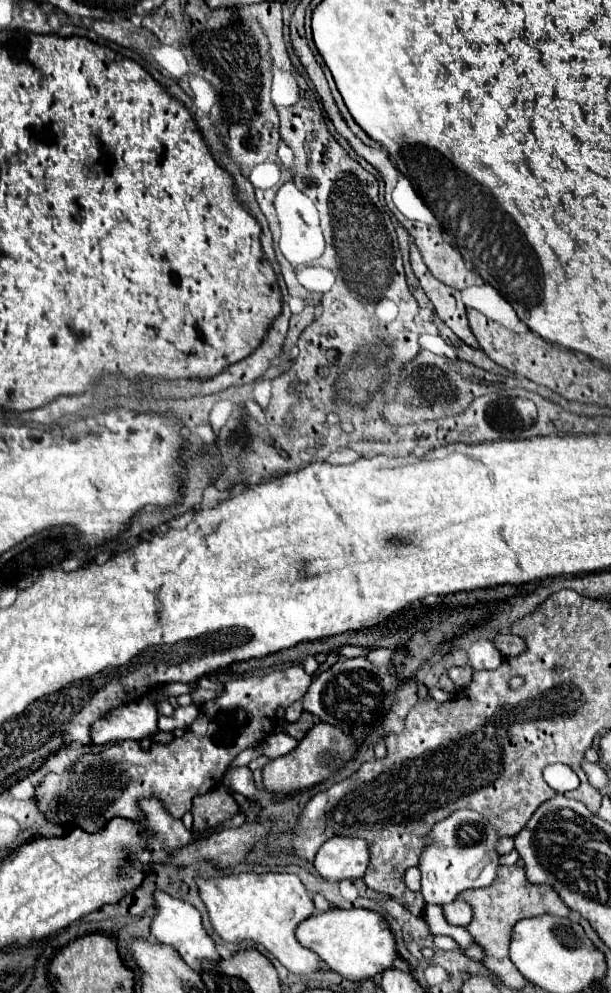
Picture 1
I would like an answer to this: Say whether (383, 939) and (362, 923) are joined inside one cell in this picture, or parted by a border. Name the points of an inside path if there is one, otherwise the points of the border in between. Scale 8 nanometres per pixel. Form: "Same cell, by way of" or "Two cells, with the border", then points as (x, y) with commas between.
Same cell, by way of (374, 931)

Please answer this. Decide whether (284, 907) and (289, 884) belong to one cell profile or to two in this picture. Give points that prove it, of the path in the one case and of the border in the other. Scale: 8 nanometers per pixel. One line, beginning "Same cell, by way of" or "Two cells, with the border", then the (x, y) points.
Same cell, by way of (282, 896)

